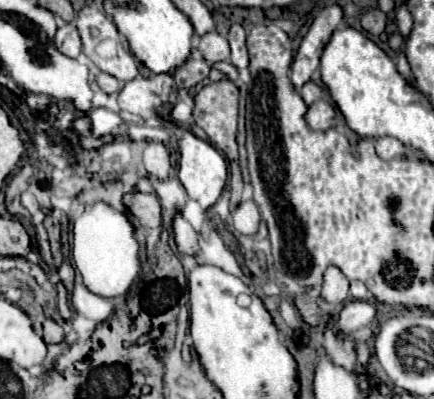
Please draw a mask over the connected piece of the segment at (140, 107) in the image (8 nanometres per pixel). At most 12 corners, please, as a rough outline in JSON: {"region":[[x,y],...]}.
{"region":[[142,76],[118,94],[120,110],[154,116],[172,90],[172,76]]}

